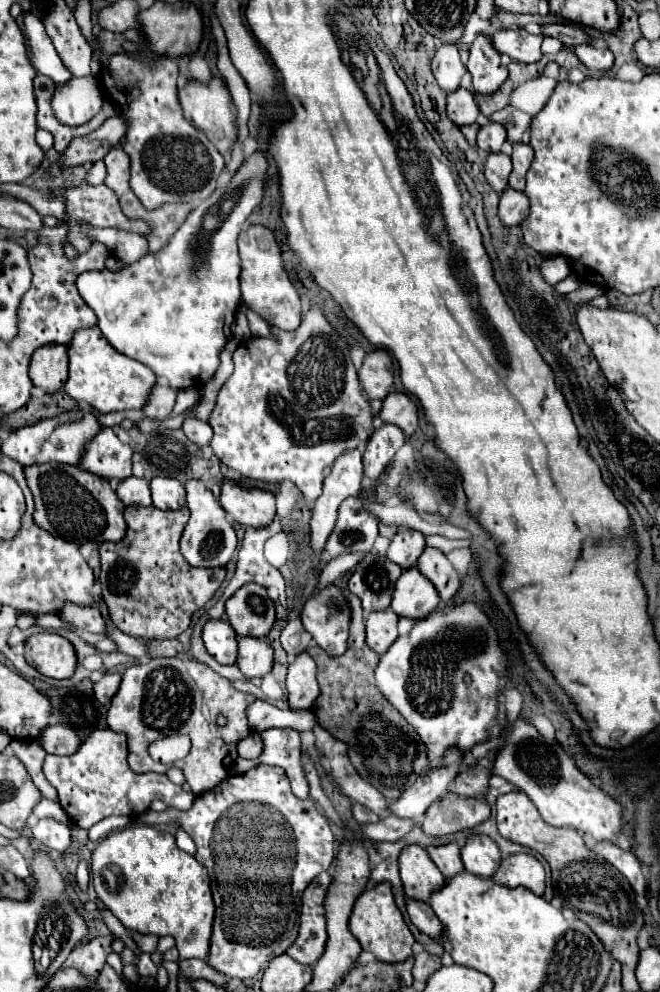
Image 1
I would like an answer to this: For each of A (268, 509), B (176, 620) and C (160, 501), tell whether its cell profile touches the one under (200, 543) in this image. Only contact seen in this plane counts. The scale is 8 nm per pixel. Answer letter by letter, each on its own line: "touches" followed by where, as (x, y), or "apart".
A: touches (224, 510)
B: touches (181, 551)
C: touches (185, 494)

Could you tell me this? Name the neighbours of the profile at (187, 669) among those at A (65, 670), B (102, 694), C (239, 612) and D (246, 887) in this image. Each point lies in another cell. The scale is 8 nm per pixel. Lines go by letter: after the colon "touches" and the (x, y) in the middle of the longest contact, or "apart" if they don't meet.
A: apart
B: touches (115, 691)
C: apart
D: touches (215, 785)

